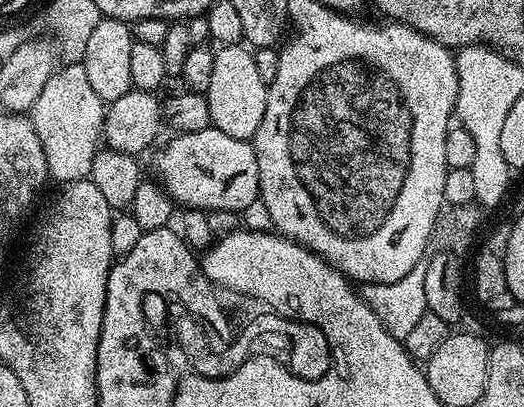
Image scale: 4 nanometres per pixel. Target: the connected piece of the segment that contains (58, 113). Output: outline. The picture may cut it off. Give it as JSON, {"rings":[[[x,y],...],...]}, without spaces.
{"rings":[[[81,63],[56,68],[31,107],[29,118],[45,150],[48,176],[57,183],[90,178],[93,157],[101,145],[105,104],[90,87]]]}

